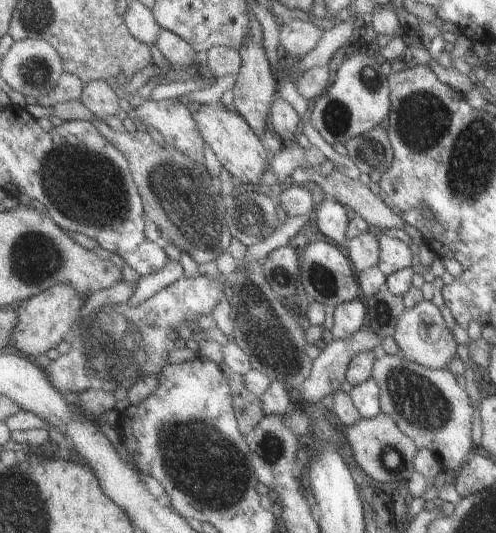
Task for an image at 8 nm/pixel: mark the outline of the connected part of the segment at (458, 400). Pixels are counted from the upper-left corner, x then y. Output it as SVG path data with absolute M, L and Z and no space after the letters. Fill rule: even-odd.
M389 354L375 360L371 374L371 379L379 384L380 411L391 415L419 450L428 449L444 469L457 471L474 449L471 438L474 407L455 377L447 368L432 370L400 355Z

